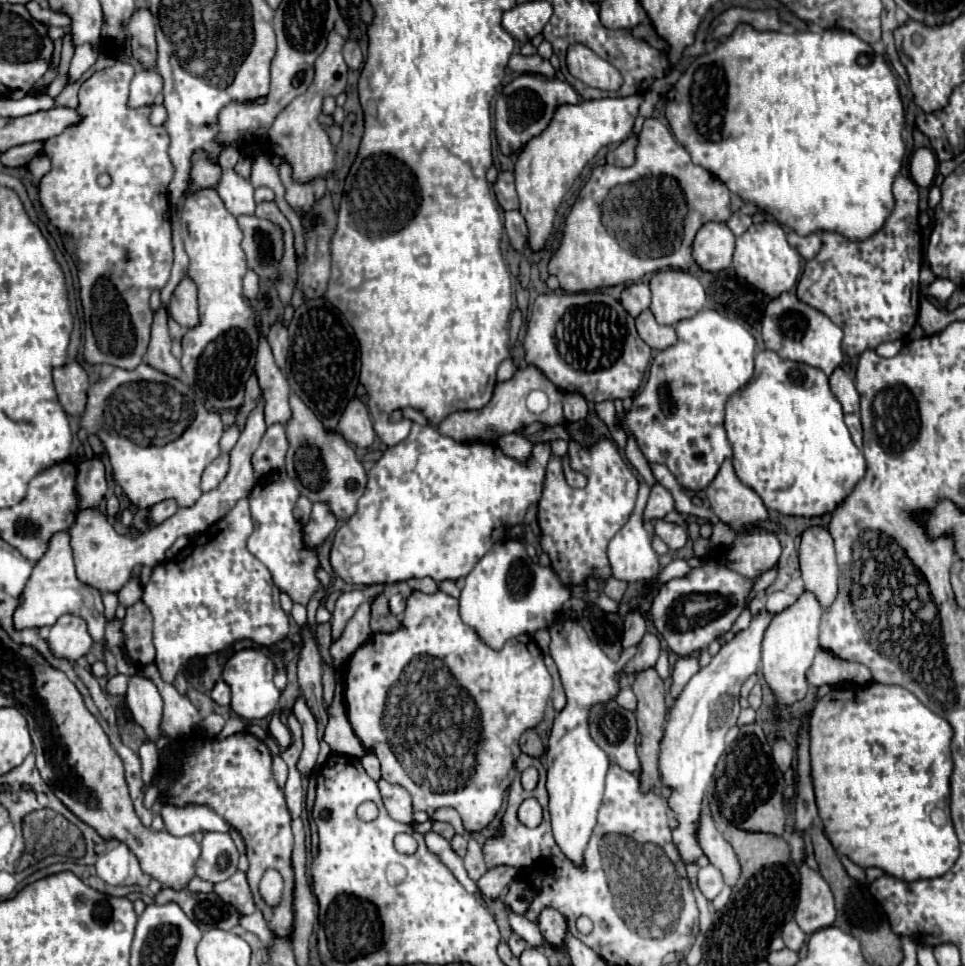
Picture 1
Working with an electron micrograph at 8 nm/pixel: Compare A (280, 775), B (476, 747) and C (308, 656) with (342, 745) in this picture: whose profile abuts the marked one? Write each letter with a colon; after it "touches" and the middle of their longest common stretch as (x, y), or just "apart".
A: apart
B: touches (348, 715)
C: touches (324, 731)

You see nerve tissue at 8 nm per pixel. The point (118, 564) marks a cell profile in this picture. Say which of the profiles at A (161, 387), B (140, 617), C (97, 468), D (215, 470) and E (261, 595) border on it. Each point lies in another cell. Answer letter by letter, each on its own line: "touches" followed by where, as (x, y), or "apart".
A: touches (192, 504)
B: apart
C: touches (88, 507)
D: touches (224, 478)
E: touches (218, 520)

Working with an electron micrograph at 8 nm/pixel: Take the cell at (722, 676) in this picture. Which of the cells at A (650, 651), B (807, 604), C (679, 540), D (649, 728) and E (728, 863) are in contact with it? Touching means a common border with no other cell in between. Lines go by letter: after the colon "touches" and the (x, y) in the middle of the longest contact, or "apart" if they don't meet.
A: apart
B: touches (761, 642)
C: apart
D: touches (660, 744)
E: touches (696, 838)

